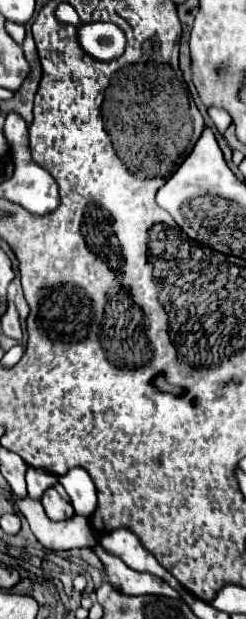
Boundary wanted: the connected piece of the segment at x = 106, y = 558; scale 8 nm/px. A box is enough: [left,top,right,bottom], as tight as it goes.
[95,545,181,599]

